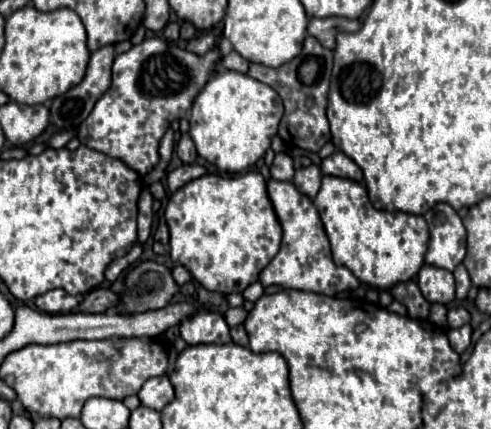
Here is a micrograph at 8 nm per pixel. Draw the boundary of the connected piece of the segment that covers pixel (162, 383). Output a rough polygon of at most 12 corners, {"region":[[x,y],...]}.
{"region":[[152,377],[138,397],[144,407],[160,411],[174,399],[170,379]]}

